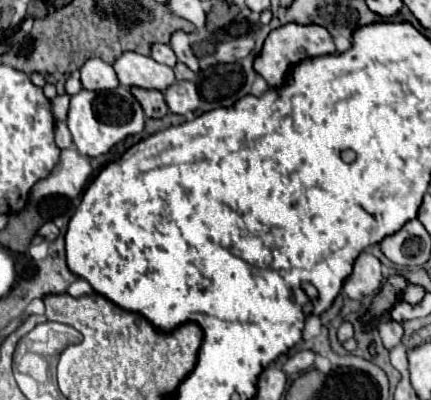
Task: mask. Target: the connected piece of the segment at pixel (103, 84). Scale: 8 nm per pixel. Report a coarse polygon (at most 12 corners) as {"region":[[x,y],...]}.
{"region":[[91,58],[81,68],[85,90],[113,90],[111,64]]}

